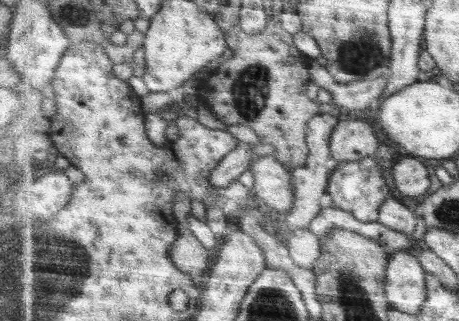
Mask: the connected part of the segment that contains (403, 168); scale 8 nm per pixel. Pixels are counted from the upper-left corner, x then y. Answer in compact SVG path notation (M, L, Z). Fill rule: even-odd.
M416 156L401 158L394 165L393 170L398 189L403 196L409 196L413 199L421 197L433 185L427 165Z

